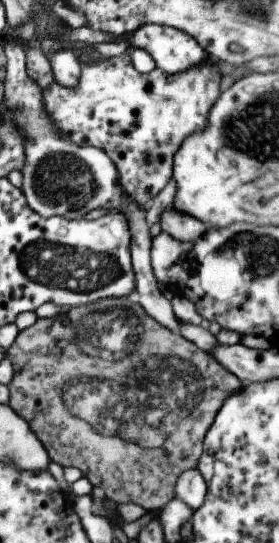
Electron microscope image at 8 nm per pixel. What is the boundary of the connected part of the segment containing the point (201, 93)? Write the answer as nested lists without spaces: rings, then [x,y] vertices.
[[[126,52],[112,58],[92,58],[80,68],[76,88],[64,88],[52,80],[46,90],[40,90],[40,104],[60,136],[66,134],[76,146],[88,145],[102,150],[116,166],[116,184],[122,188],[124,196],[140,208],[147,208],[172,177],[171,167],[176,150],[188,136],[206,128],[208,112],[221,94],[220,72],[214,68],[216,62],[209,59],[210,62],[206,60],[196,68],[168,76],[158,68],[140,74],[130,63],[130,56]]]

